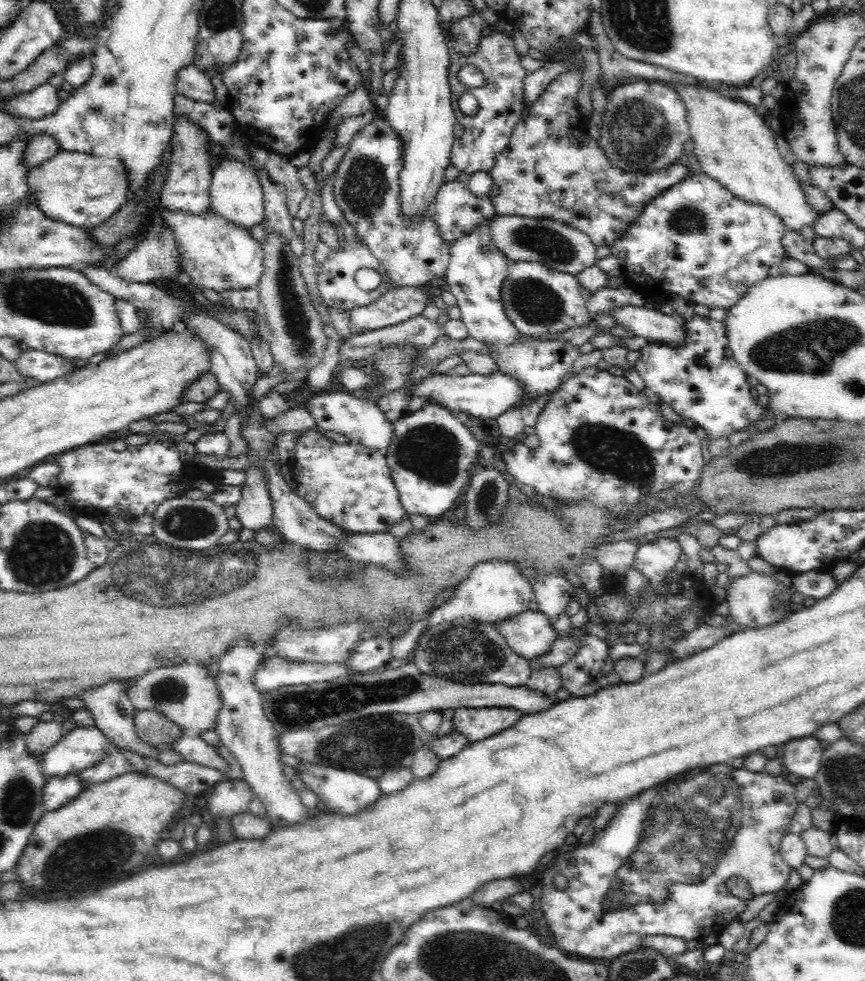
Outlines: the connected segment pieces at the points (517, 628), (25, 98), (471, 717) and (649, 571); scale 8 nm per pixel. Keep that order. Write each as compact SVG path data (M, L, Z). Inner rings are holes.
M528 609L514 618L498 622L495 628L505 638L508 647L529 662L542 659L550 653L557 639L556 627L540 610Z
M49 83L38 85L33 89L30 93L23 93L7 103L4 113L16 118L34 120L53 116L62 104L59 90Z
M457 708L454 730L478 742L514 726L524 715L516 708Z
M672 540L644 544L636 554L636 569L644 574L652 586L660 586L664 576L674 570L679 560L680 545Z

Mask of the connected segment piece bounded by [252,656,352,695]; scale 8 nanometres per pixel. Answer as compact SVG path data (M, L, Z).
M268 656L258 664L252 681L254 688L262 695L284 686L329 681L346 675L352 675L352 672L344 664L291 663L291 660L280 656Z

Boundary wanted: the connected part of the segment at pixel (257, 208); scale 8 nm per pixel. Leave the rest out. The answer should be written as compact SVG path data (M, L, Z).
M225 155L213 168L209 187L209 206L220 216L244 229L260 224L265 218L263 211L263 192L253 168L234 156Z

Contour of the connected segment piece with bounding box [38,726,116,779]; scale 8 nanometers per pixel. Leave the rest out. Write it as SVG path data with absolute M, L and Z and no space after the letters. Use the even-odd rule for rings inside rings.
M77 726L38 758L41 775L46 779L77 775L85 768L99 763L114 749L116 746L98 727Z

